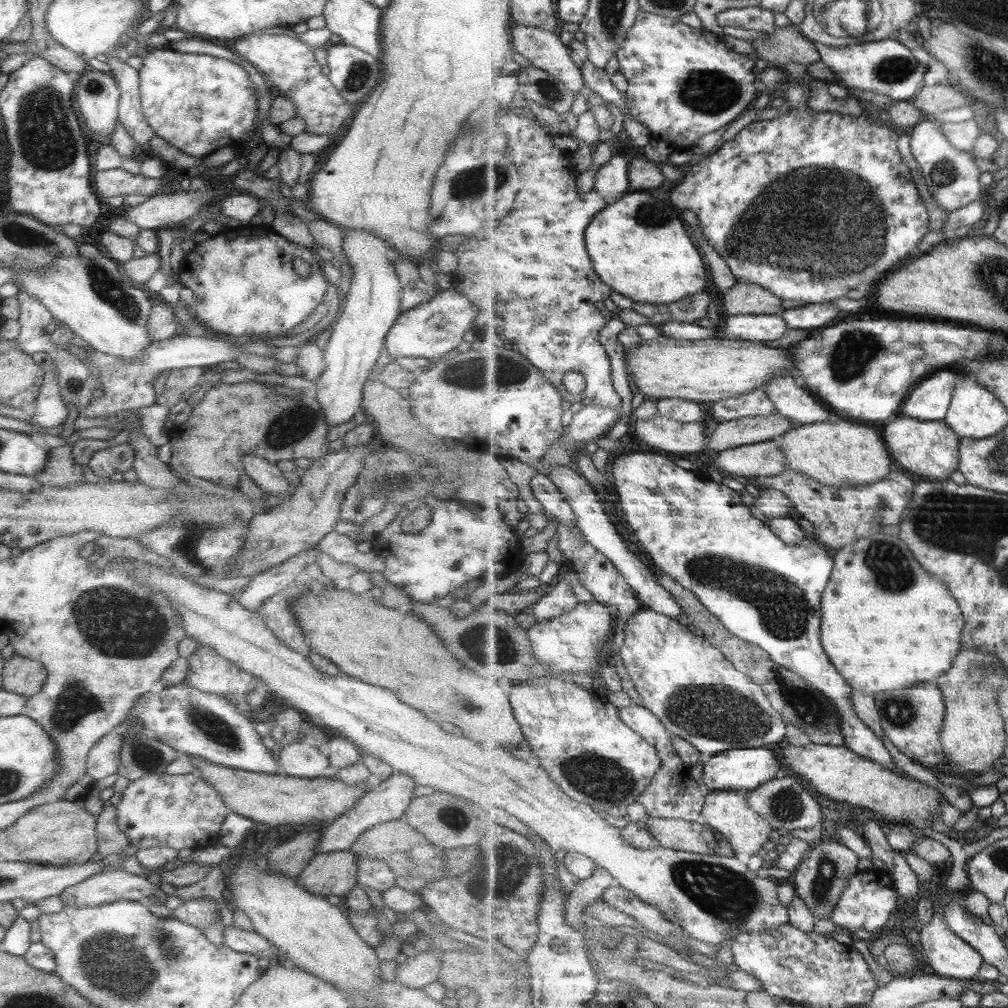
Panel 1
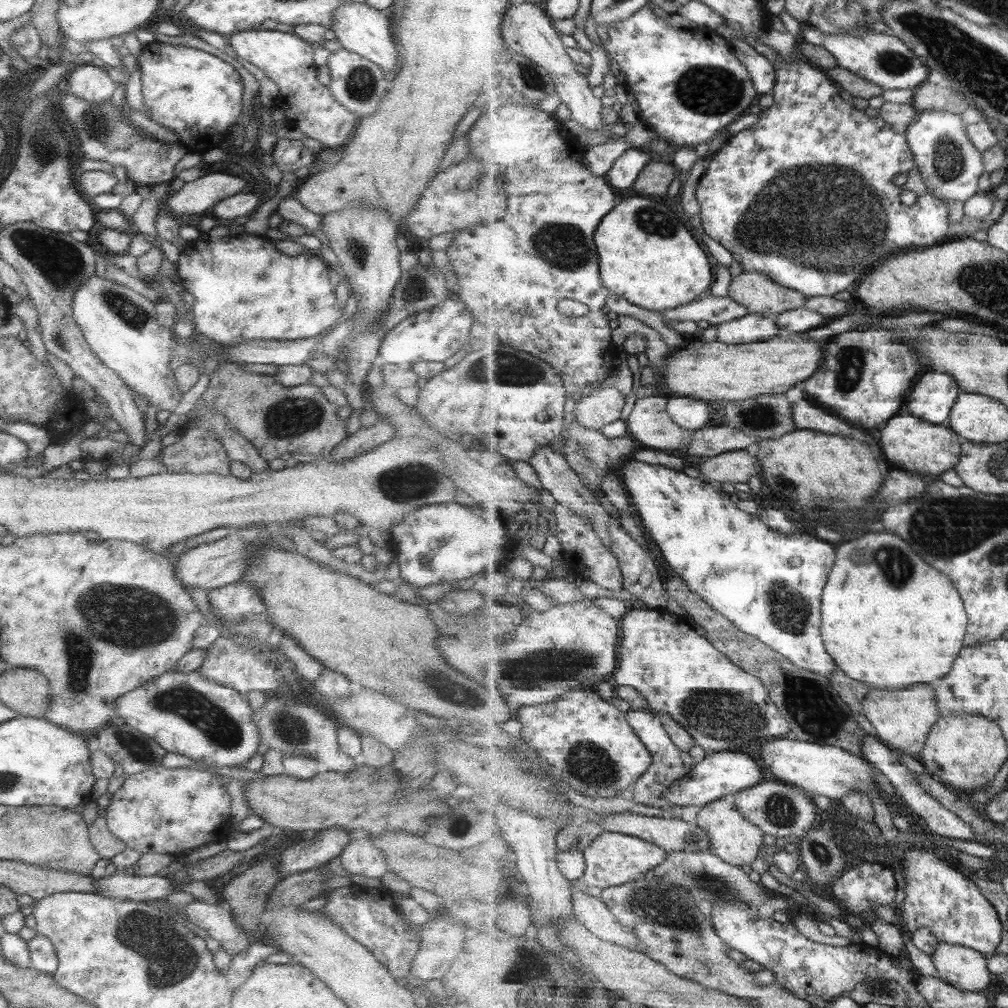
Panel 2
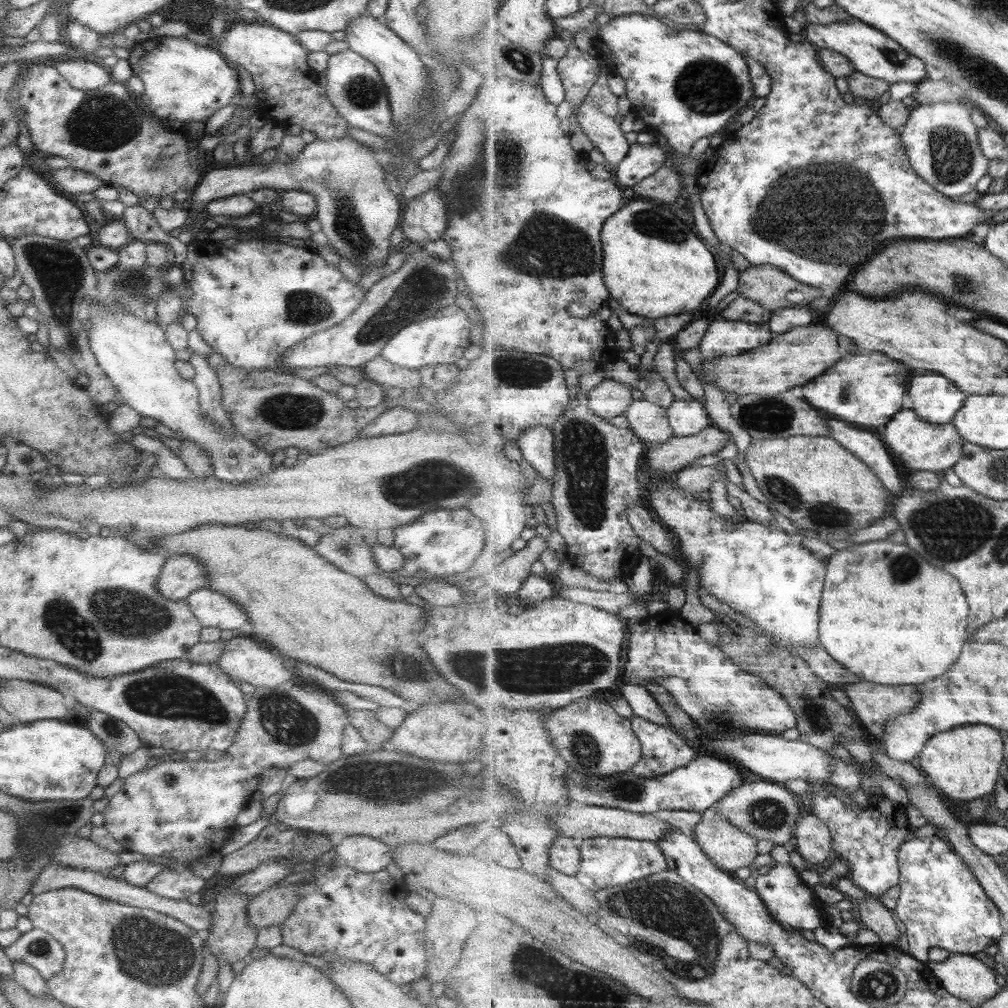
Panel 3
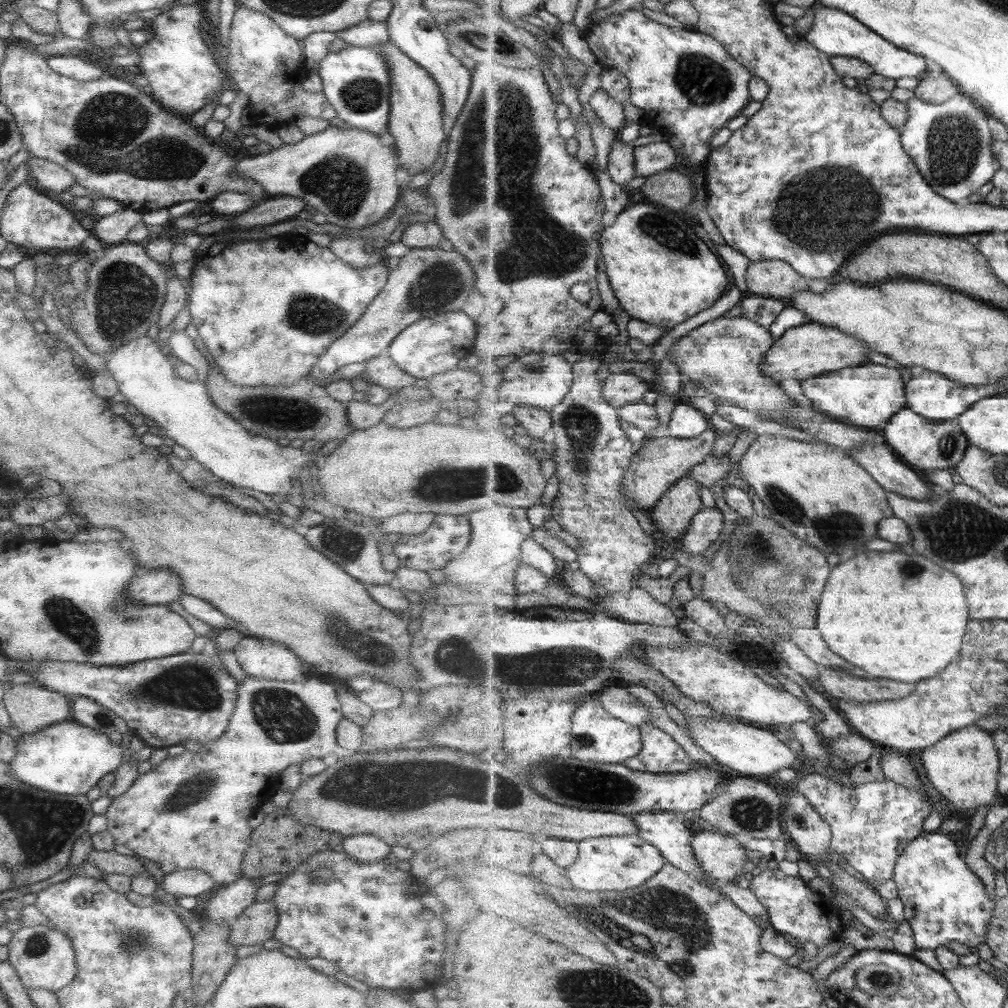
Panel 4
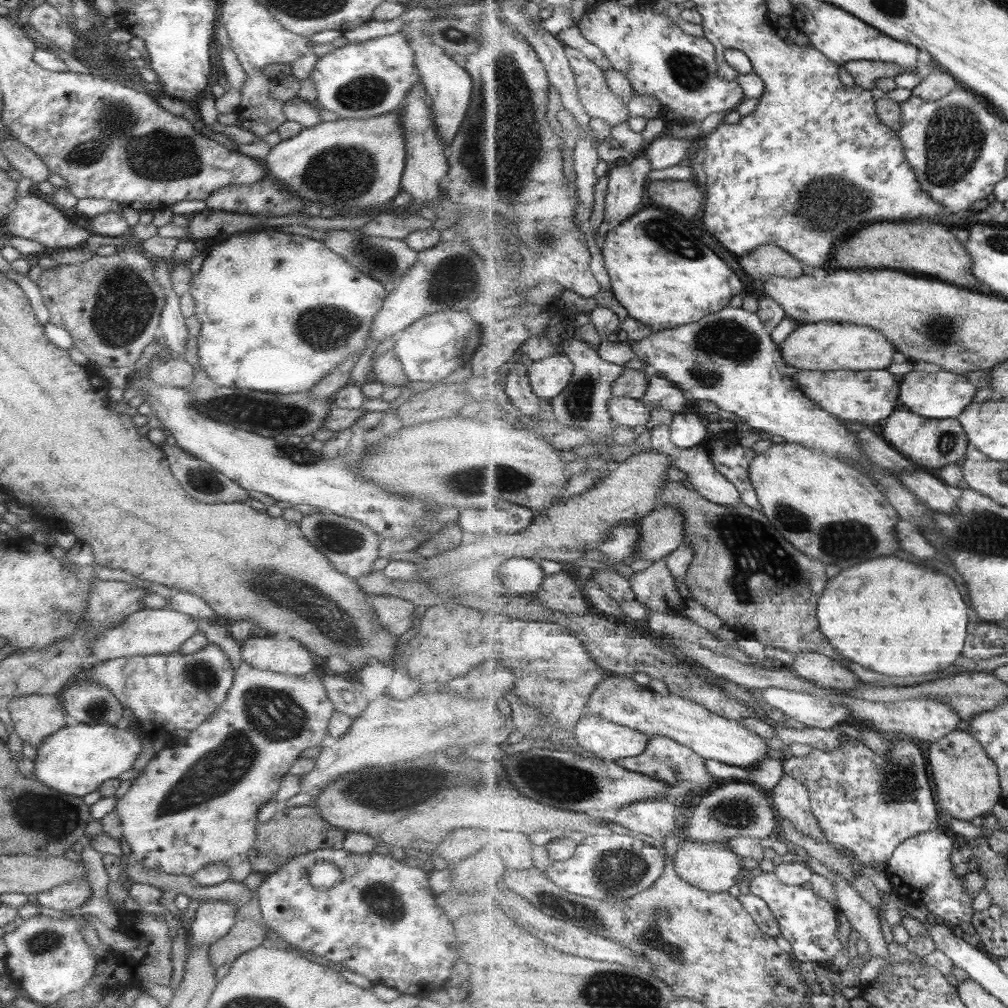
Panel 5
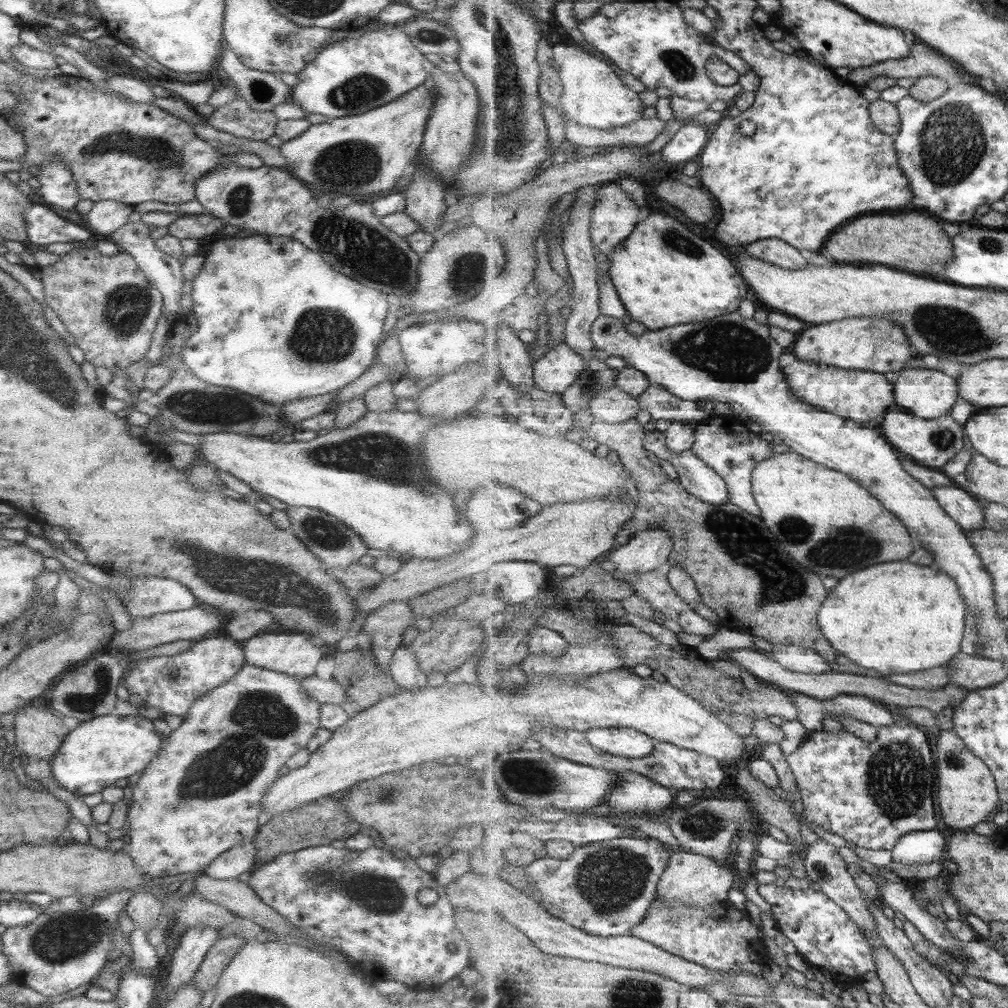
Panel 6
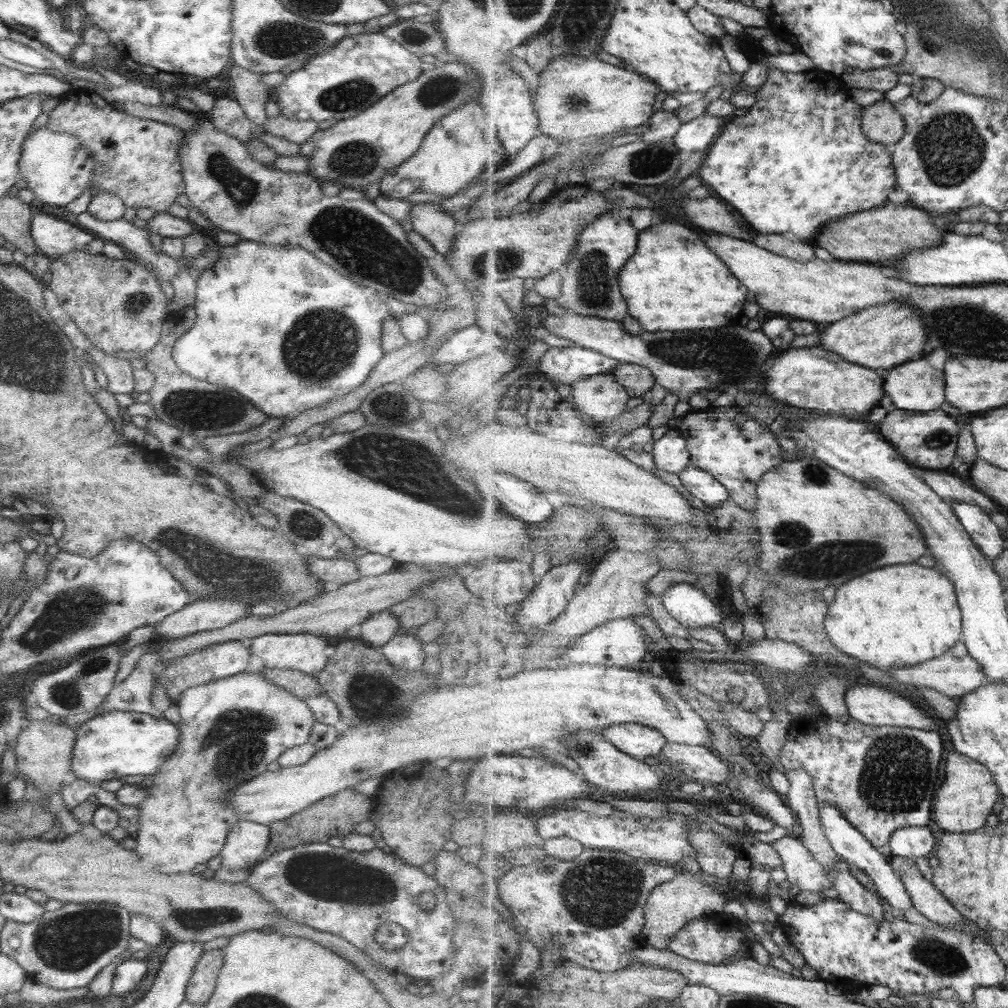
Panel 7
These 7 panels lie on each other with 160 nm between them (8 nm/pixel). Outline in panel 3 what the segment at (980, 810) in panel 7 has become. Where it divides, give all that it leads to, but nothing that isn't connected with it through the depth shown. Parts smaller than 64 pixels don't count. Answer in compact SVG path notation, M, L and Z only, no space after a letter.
M966 724L962 727L939 732L932 736L920 754L920 770L928 778L928 784L939 789L943 796L951 800L973 801L989 795L995 790L995 784L1004 773L1005 764L1005 742L999 729L985 724Z

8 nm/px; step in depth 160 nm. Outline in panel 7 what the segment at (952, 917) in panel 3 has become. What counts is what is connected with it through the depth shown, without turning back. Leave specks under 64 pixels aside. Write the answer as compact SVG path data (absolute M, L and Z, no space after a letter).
M911 826L894 832L888 848L890 852L905 858L928 858L935 852L935 836L929 827Z

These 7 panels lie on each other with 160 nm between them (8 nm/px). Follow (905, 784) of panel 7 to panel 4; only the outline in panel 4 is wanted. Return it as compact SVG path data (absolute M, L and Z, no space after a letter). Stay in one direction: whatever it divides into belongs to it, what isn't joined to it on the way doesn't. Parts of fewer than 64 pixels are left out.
M814 772L799 775L795 788L810 800L815 810L831 825L831 851L841 855L876 889L885 880L894 878L899 856L912 840L926 832L923 822L933 808L933 802L924 791L911 791L887 778L867 785L849 786L833 783Z

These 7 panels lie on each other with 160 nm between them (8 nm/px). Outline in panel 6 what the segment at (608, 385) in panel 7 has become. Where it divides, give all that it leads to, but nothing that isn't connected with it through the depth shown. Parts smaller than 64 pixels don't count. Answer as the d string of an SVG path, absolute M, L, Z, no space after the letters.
M614 386L596 394L589 408L595 420L611 424L621 424L639 414L640 402L628 392Z

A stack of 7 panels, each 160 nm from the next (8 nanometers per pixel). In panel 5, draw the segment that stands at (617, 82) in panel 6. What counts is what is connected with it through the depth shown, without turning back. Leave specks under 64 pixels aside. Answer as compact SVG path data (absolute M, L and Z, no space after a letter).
M567 46L566 53L575 71L579 96L587 112L593 118L605 120L611 127L629 120L629 108L625 107L621 97L611 92L611 88L607 86L603 68L591 62L591 59L578 49Z

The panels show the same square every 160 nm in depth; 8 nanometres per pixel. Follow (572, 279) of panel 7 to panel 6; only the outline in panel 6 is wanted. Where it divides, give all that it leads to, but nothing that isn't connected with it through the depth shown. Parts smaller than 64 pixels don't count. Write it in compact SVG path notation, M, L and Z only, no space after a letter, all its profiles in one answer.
M618 182L607 184L607 186L600 186L598 190L598 198L599 200L596 201L594 211L592 212L591 238L594 244L594 249L605 255L609 262L608 256L614 254L614 252L617 251L619 247L622 247L622 244L630 238L631 234L638 228L638 225L647 210L639 206L639 204L637 204L637 202L623 190L623 188L621 188Z

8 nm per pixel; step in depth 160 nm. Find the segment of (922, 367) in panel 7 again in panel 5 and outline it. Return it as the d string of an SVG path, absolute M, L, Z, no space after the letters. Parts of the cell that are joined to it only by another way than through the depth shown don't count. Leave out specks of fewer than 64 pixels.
M910 371L904 375L900 384L900 401L911 412L932 419L957 419L973 402L978 388L969 382L965 375L949 371Z

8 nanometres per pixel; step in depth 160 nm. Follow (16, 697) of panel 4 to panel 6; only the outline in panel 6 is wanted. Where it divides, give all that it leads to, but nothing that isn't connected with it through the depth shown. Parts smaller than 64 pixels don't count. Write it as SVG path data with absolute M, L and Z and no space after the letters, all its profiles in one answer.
M28 704L13 716L14 745L18 754L25 754L29 759L49 760L58 750L63 737L70 731L65 727L61 717L52 710L35 704Z

